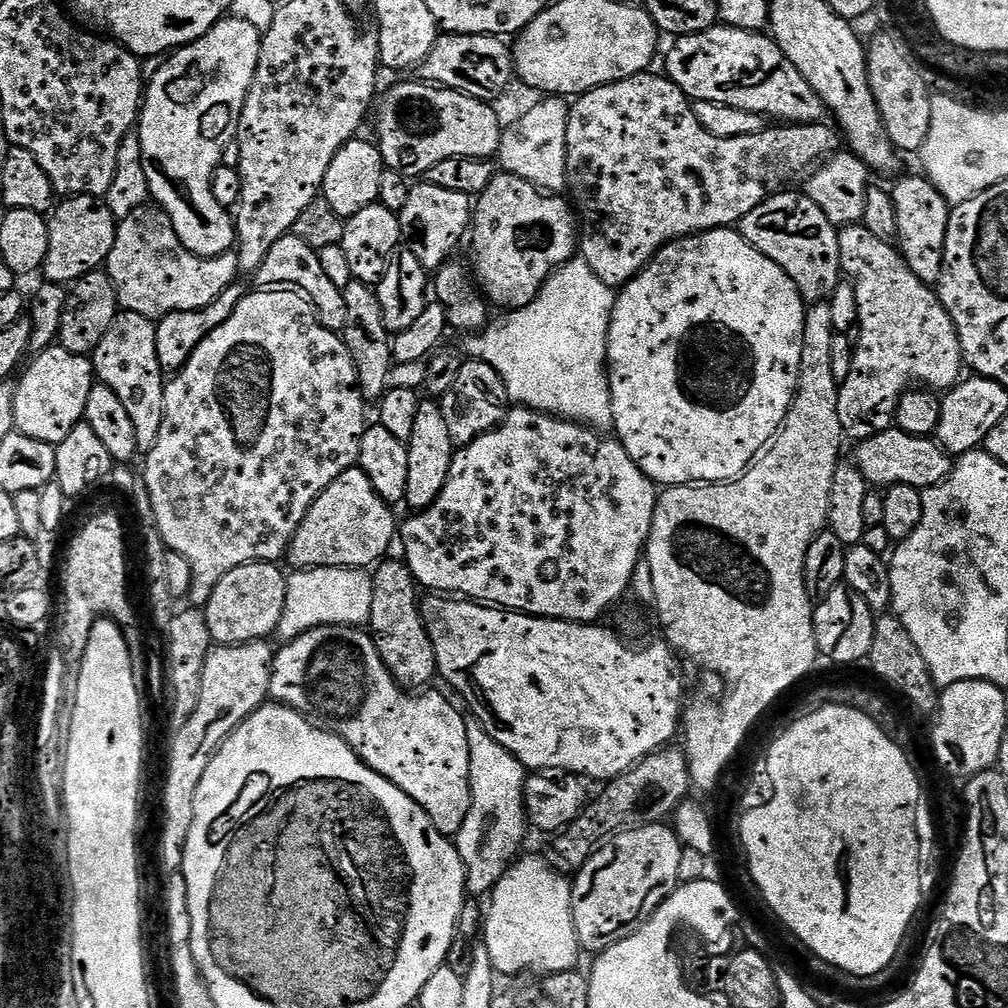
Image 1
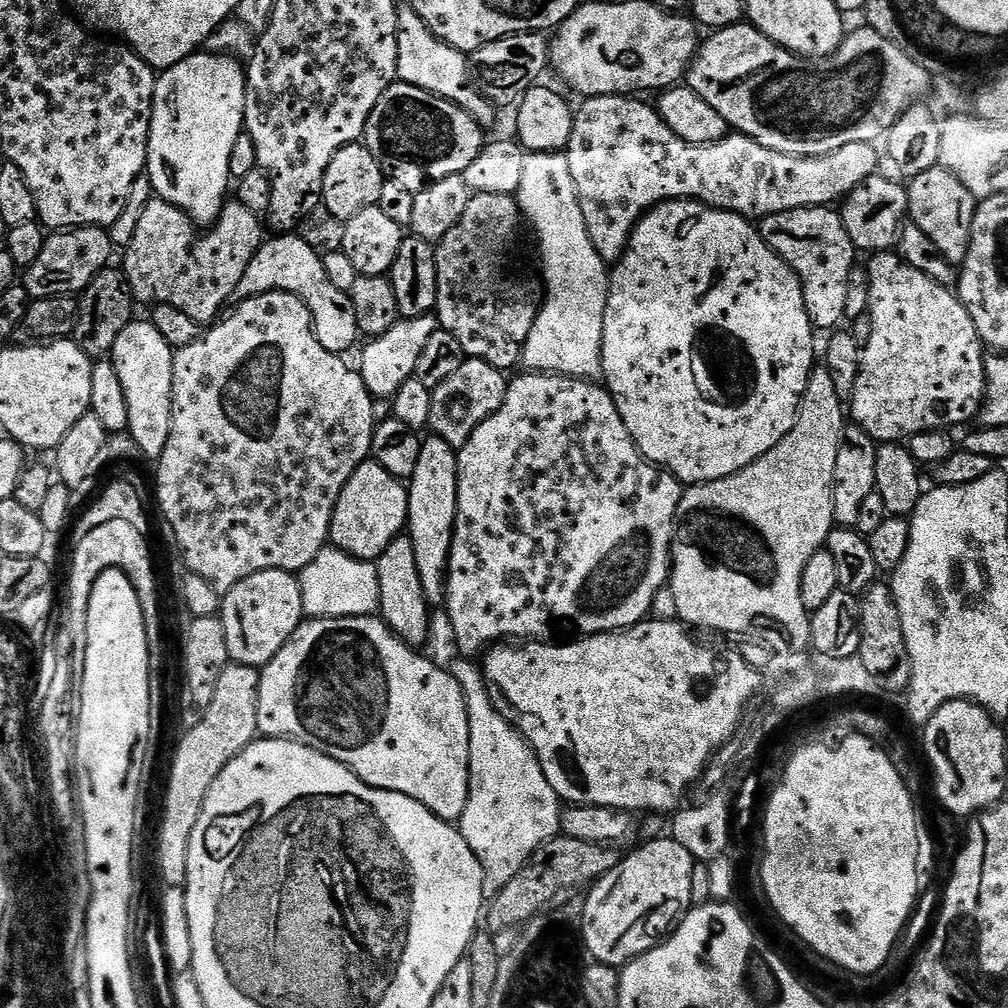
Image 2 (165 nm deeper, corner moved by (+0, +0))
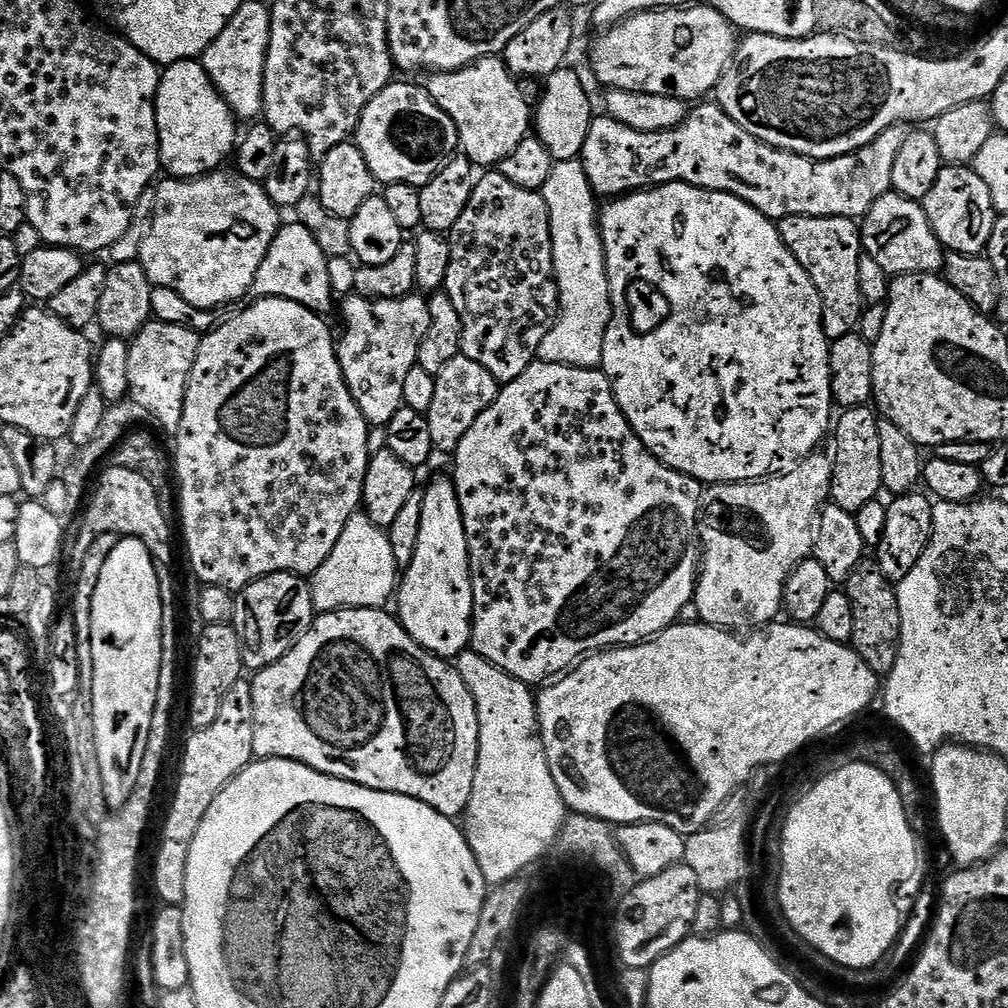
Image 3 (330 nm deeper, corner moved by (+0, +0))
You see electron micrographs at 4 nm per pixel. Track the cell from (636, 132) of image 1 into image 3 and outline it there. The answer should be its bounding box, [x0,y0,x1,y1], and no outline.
[578,102,908,222]

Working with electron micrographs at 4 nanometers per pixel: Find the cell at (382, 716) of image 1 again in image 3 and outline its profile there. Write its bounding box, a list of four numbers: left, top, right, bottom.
[251,608,478,818]

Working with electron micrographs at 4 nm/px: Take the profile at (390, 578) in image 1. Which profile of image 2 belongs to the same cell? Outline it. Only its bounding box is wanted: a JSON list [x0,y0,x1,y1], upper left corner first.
[375,534,430,646]

